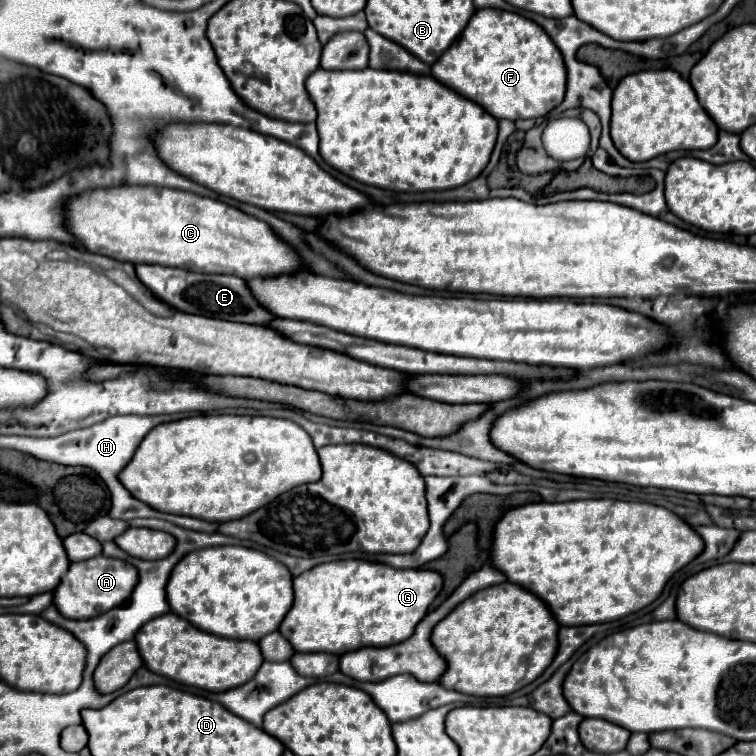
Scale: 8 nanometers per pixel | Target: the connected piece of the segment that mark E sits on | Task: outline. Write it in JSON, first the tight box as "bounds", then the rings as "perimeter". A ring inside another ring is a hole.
{"bounds":[136,264,274,324],"perimeter":[[[136,264],[136,274],[140,282],[152,290],[154,296],[188,314],[200,314],[200,316],[210,316],[230,322],[246,322],[246,324],[264,324],[274,318],[268,310],[264,310],[256,302],[246,282],[238,276],[198,274],[198,272],[190,272],[182,268],[166,268],[158,264]]]}

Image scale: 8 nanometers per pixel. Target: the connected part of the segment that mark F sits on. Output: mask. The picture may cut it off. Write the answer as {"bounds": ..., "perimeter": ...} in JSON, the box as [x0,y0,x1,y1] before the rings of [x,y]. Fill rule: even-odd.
{"bounds":[432,8,566,120],"perimeter":[[[496,8],[476,10],[462,36],[432,66],[432,76],[486,108],[496,120],[546,116],[566,92],[566,66],[550,36],[532,20]]]}

